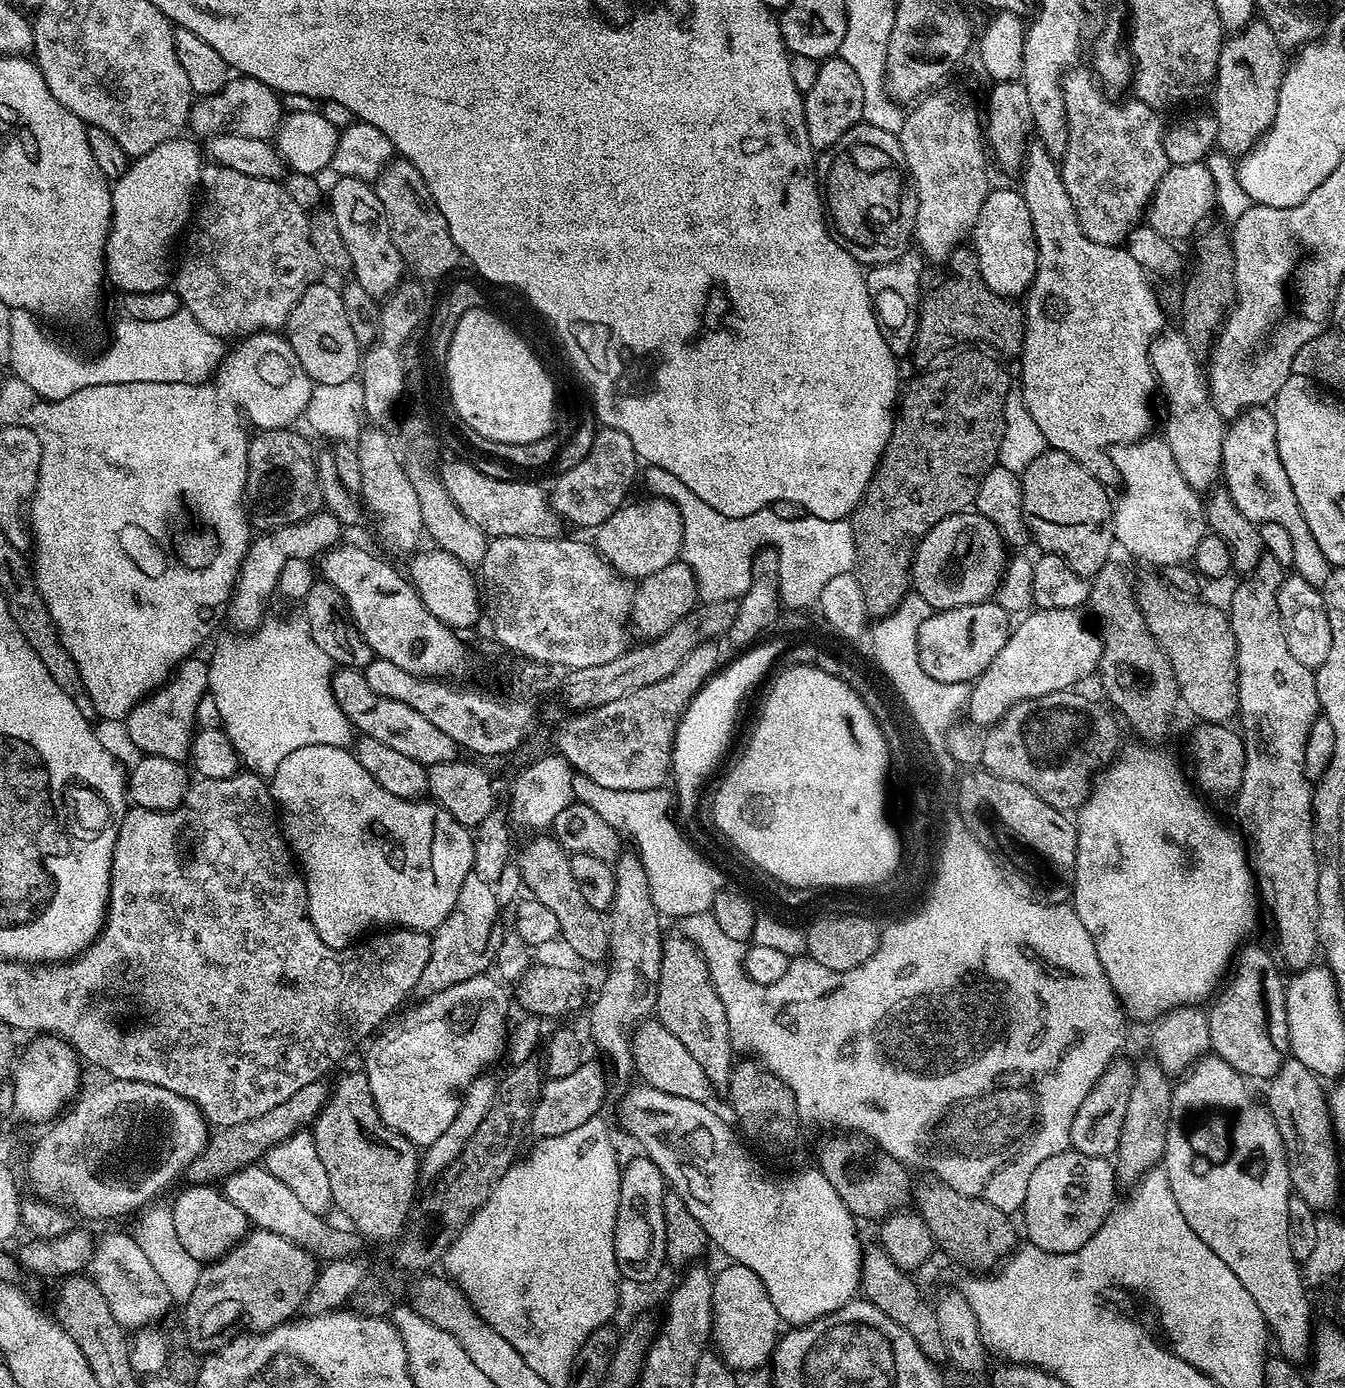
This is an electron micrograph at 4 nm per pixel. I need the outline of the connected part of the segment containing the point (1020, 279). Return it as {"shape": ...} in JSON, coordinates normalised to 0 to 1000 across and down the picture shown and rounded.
{"shape":[[[738,135],[735,138],[730,146],[727,160],[722,166],[721,176],[726,183],[729,200],[736,209],[750,215],[758,215],[764,211],[770,197],[770,172],[766,151],[758,137]]]}

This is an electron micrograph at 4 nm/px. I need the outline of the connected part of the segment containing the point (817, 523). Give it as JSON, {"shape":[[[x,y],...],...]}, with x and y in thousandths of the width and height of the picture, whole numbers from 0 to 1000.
{"shape":[[[481,335],[477,346],[485,356],[501,362],[507,370],[507,393],[506,399],[509,406],[516,411],[520,432],[523,434],[549,433],[559,417],[559,403],[567,395],[576,395],[580,403],[580,422],[584,424],[588,435],[598,435],[606,421],[617,419],[623,414],[633,412],[637,409],[633,378],[630,374],[615,375],[598,371],[593,375],[578,373],[573,366],[567,366],[557,372],[543,373],[534,370],[516,353],[512,353],[507,344],[501,344],[492,336]]]}

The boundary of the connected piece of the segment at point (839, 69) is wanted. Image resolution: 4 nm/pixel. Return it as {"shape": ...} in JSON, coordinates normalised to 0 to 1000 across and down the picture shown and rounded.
{"shape":[[[623,39],[609,44],[607,49],[610,50],[607,50],[604,61],[597,67],[598,84],[602,105],[604,108],[612,108],[620,105],[620,102],[623,102],[629,94],[642,87],[641,59],[638,59],[638,53],[635,53],[635,50]]]}

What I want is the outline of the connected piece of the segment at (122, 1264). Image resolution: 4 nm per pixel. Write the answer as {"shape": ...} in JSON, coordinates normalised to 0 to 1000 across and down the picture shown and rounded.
{"shape":[[[85,888],[76,893],[74,892],[71,896],[65,915],[77,932],[86,952],[94,958],[103,958],[115,953],[116,950],[128,941],[129,935],[121,926],[120,921],[115,917],[114,912],[97,888]]]}

